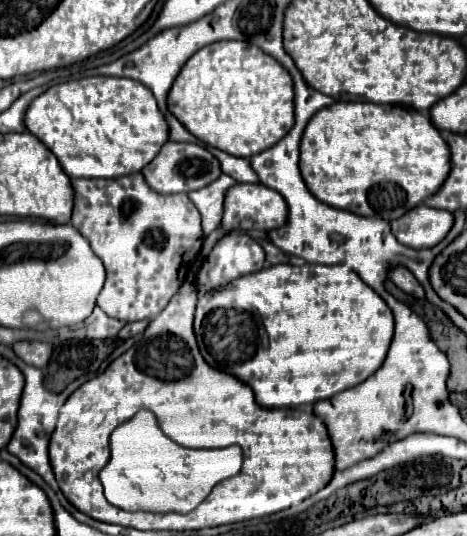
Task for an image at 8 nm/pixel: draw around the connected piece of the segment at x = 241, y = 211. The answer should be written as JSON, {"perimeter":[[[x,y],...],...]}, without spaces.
{"perimeter":[[[236,183],[232,189],[228,189],[224,197],[224,217],[222,217],[222,231],[232,233],[232,231],[272,231],[278,229],[280,225],[286,223],[288,217],[288,207],[284,197],[278,191],[272,191],[270,187],[262,183]]]}

